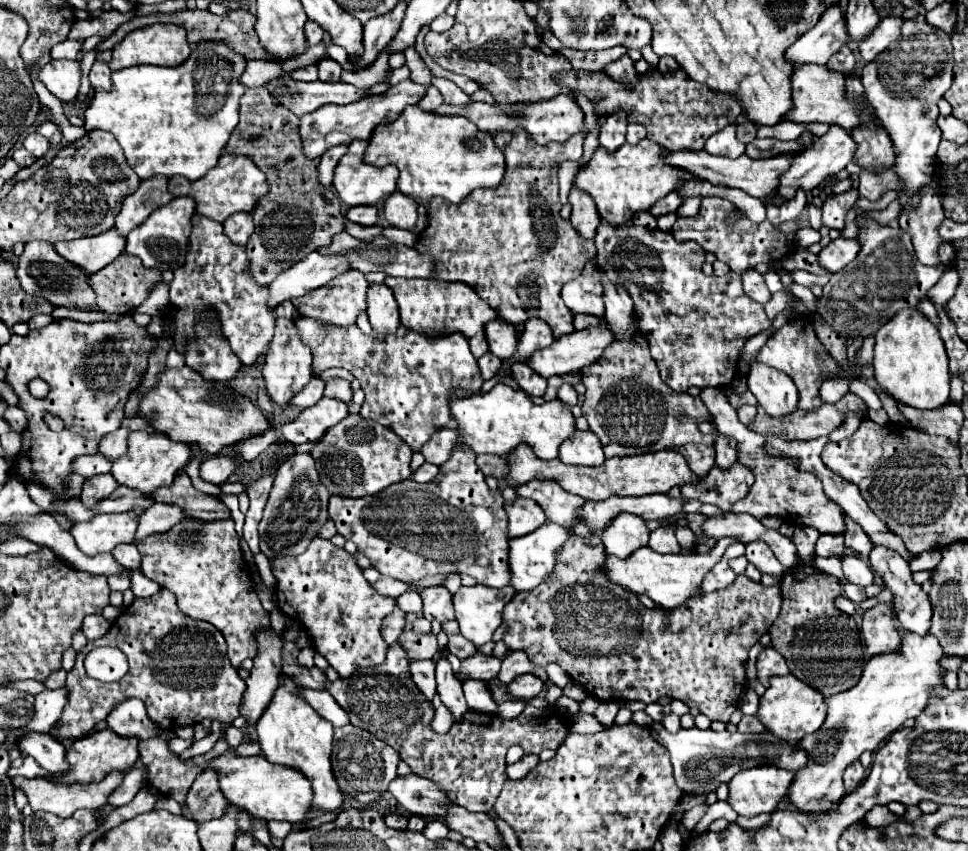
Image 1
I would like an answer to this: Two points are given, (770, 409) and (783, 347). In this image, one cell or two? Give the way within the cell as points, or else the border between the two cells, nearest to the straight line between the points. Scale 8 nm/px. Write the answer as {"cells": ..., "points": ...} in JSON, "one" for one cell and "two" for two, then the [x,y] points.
{"cells":"two","points":[[761,362],[765,365],[771,366],[773,369],[777,369],[777,371],[781,371],[781,373],[786,373],[793,380],[793,383],[796,385]]}

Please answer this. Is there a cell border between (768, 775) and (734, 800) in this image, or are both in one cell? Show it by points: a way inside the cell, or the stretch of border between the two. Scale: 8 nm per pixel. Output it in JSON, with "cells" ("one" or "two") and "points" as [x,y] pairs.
{"cells":"one","points":[[746,779]]}

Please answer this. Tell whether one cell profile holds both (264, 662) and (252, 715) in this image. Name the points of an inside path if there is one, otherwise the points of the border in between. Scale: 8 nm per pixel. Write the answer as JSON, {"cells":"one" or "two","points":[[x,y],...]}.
{"cells":"one","points":[[259,689]]}

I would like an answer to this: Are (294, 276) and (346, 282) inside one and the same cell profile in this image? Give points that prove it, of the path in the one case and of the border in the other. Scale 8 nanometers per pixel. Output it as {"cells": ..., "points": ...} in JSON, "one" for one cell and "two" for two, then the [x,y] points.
{"cells":"two","points":[[298,297],[328,285],[329,281],[332,281],[337,275],[341,275],[341,273],[345,273],[345,271],[350,269]]}

